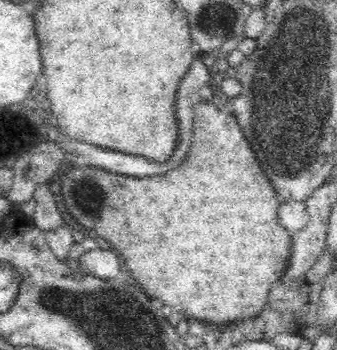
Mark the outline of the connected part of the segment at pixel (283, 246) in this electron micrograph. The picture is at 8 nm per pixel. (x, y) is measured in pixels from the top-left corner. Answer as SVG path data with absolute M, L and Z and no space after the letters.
M201 99L201 101L195 103L193 113L194 136L190 145L191 151L189 151L189 157L183 161L183 165L179 165L177 169L173 169L173 171L169 171L165 175L137 178L113 173L100 167L91 167L90 165L77 166L72 163L71 165L65 163L68 166L62 165L59 167L59 171L56 171L53 175L53 177L61 177L63 183L55 183L55 179L52 177L48 181L47 187L51 192L62 196L67 212L69 212L73 220L75 219L79 225L83 225L85 229L95 231L97 235L111 243L125 257L125 263L127 263L131 275L145 287L147 295L153 295L153 297L161 299L165 305L171 305L171 310L175 307L177 311L181 311L181 314L186 319L194 317L210 327L222 326L228 323L235 323L235 319L244 320L247 317L255 317L255 315L261 313L261 309L267 303L269 289L277 281L281 280L281 275L283 275L283 271L287 267L289 251L291 251L292 234L287 232L277 221L277 207L280 206L280 201L277 203L278 195L275 195L273 185L269 183L269 179L261 171L261 167L259 167L253 151L247 145L247 140L239 124L235 121L235 116L229 112L219 110L213 101L207 99Z

